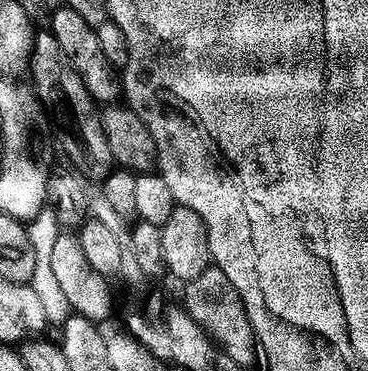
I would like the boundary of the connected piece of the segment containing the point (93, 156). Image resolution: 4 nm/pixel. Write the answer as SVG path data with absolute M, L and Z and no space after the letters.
M49 31L35 32L34 45L30 49L28 76L41 108L45 112L46 109L50 112L50 121L54 124L58 145L66 152L67 159L75 165L71 166L83 178L91 177L94 183L101 183L110 173L112 158L108 151L108 141L104 139L99 114L96 112L96 103L88 95L84 83L80 83L80 75L76 75L68 59L64 59L60 43L56 43L56 39Z

